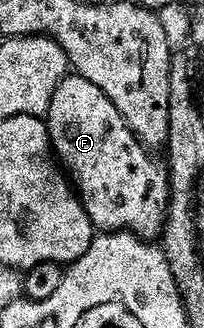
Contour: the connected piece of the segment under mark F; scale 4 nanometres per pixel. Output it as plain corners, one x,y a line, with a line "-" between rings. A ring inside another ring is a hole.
68,76
53,92
45,121
55,157
69,175
96,231
128,231
147,240
158,239
167,223
171,175
168,167
140,144
113,100
97,84

